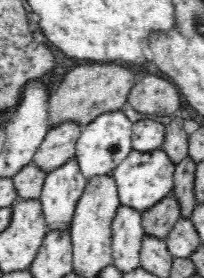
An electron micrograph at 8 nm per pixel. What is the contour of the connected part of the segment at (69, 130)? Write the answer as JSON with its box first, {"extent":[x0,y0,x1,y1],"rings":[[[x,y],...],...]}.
{"extent":[33,122,82,176],"rings":[[[72,122],[48,130],[36,152],[33,165],[41,170],[41,173],[45,173],[45,176],[65,167],[75,157],[81,131],[82,128]]]}

